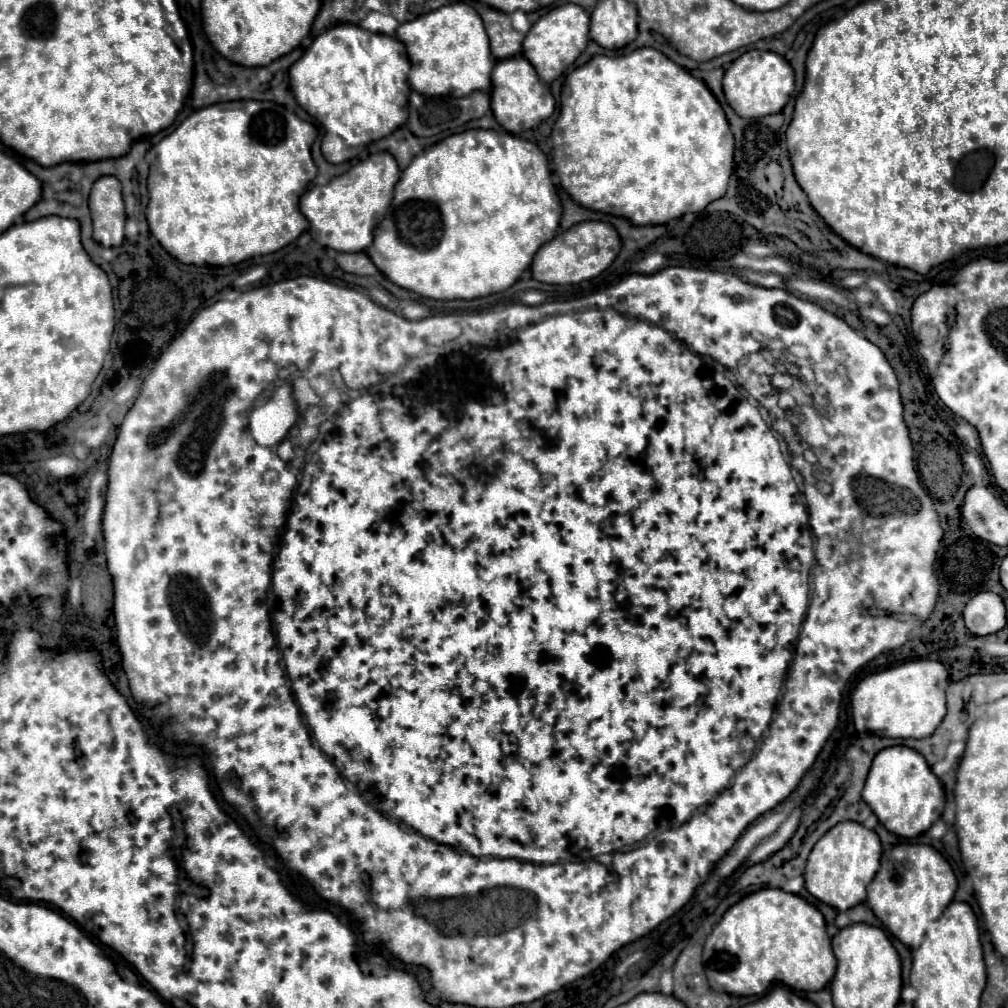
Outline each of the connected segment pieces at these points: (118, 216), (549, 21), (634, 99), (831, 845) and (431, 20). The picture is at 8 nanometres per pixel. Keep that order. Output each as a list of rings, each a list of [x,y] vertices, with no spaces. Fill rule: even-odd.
[[[101,176],[89,194],[93,218],[93,240],[101,246],[119,246],[125,238],[125,202],[121,182],[115,176]]]
[[[563,4],[541,16],[523,40],[523,56],[533,64],[545,84],[559,78],[587,48],[589,42],[589,14],[577,4]]]
[[[639,48],[625,56],[599,54],[599,56],[593,56],[587,64],[569,72],[567,80],[561,88],[561,110],[559,110],[559,118],[553,124],[551,140],[555,144],[551,160],[554,164],[555,174],[559,178],[560,187],[581,206],[597,210],[597,212],[607,212],[613,216],[623,216],[623,218],[631,220],[631,224],[635,224],[635,226],[665,224],[687,212],[701,212],[709,202],[725,196],[729,176],[733,170],[733,134],[729,130],[723,108],[719,106],[719,102],[715,100],[711,90],[701,80],[693,78],[685,68],[677,66],[673,60],[669,60],[665,54],[661,54],[655,48]]]
[[[839,822],[811,850],[805,868],[805,888],[817,900],[835,910],[849,910],[867,896],[867,884],[873,880],[881,858],[879,836],[859,822]]]
[[[463,2],[441,6],[417,20],[401,24],[397,28],[397,38],[409,52],[409,84],[413,90],[427,96],[467,96],[477,90],[489,90],[495,60],[489,52],[489,38],[483,22],[471,6]]]

